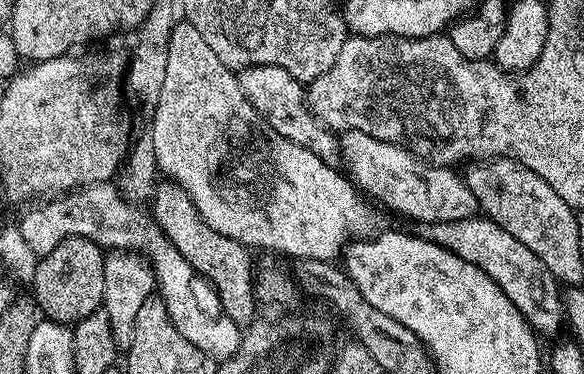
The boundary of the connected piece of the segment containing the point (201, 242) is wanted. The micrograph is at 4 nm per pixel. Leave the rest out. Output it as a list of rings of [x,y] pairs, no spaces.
[[[159,180],[154,186],[153,201],[152,216],[160,231],[171,241],[173,247],[180,251],[195,274],[206,277],[214,285],[222,304],[222,311],[228,318],[241,327],[249,325],[256,317],[254,313],[256,265],[250,262],[251,250],[236,239],[228,239],[228,235],[220,235],[220,231],[208,227],[200,211],[196,211],[196,203],[192,203],[188,191],[184,191],[184,187],[175,181]]]

